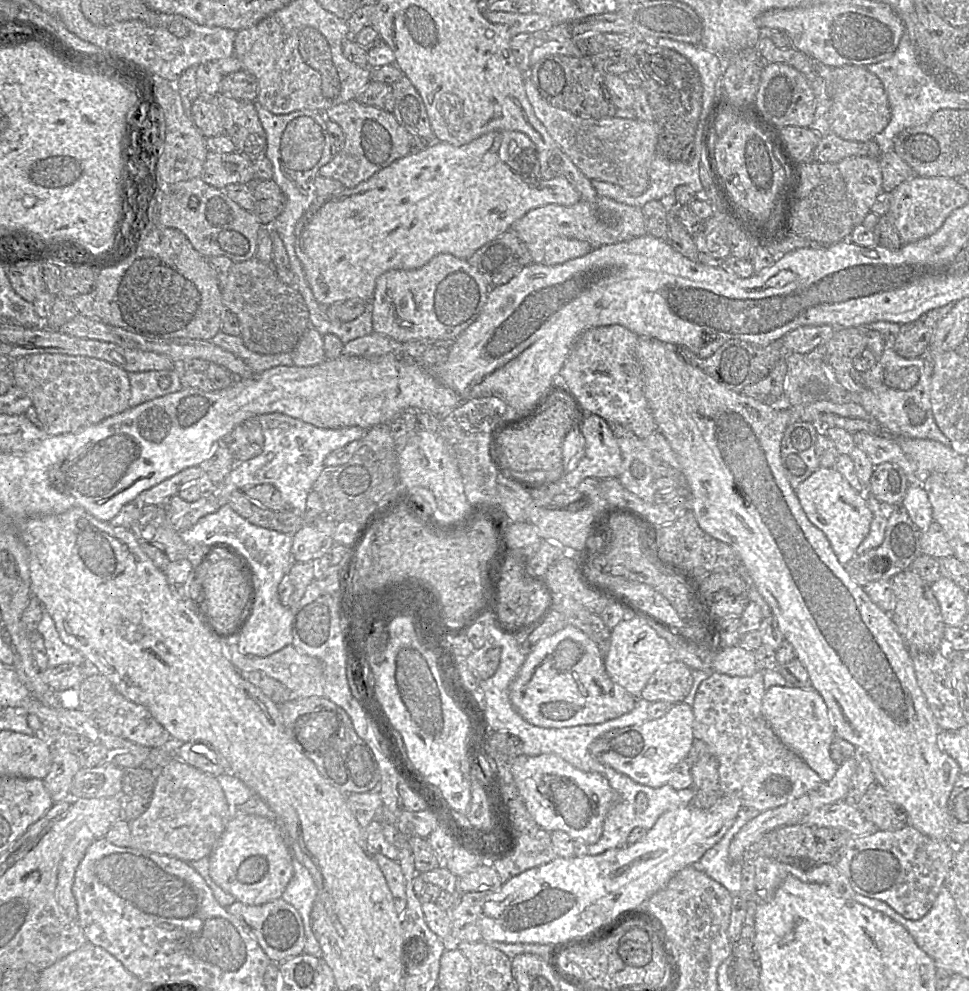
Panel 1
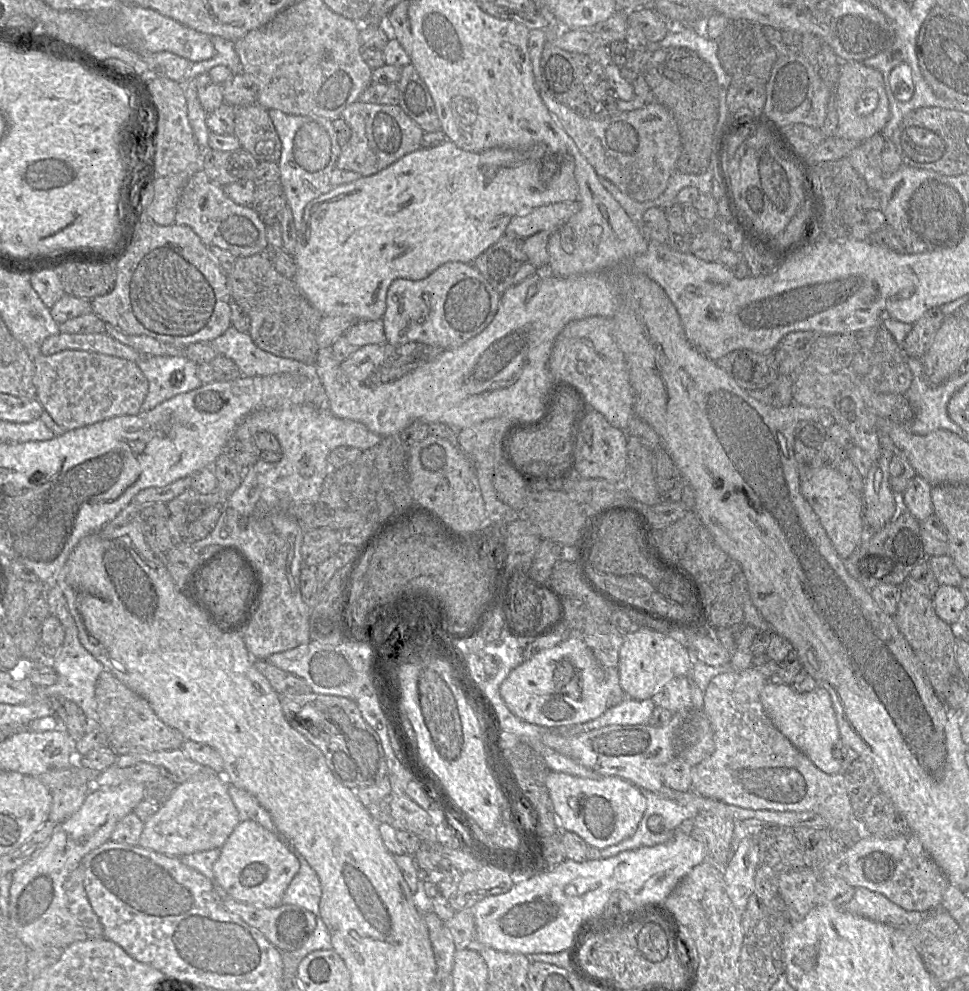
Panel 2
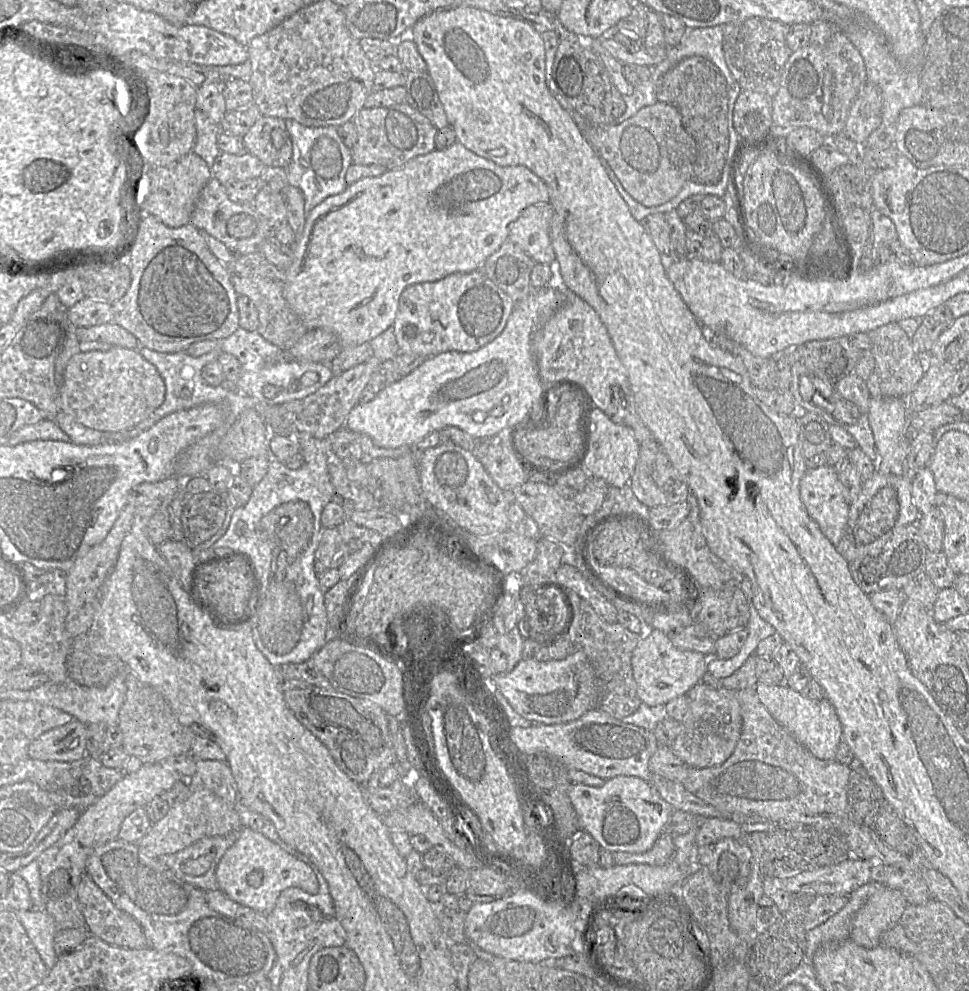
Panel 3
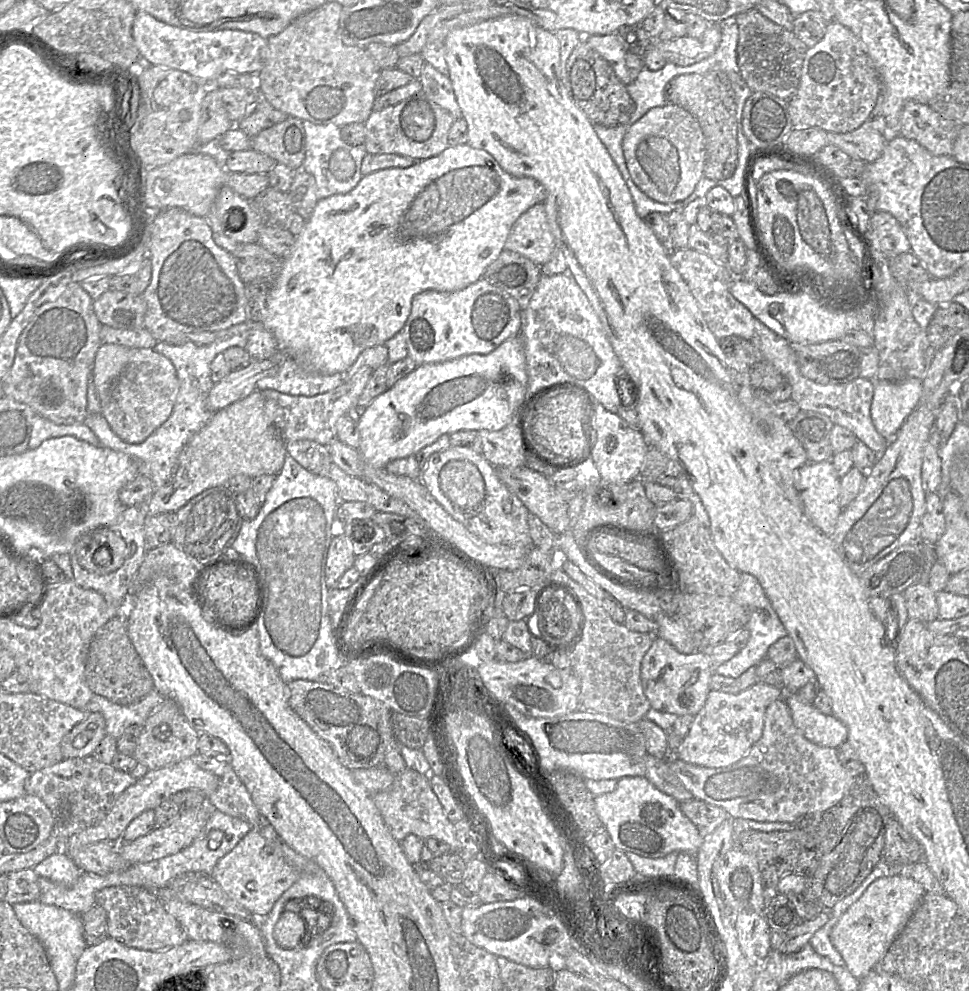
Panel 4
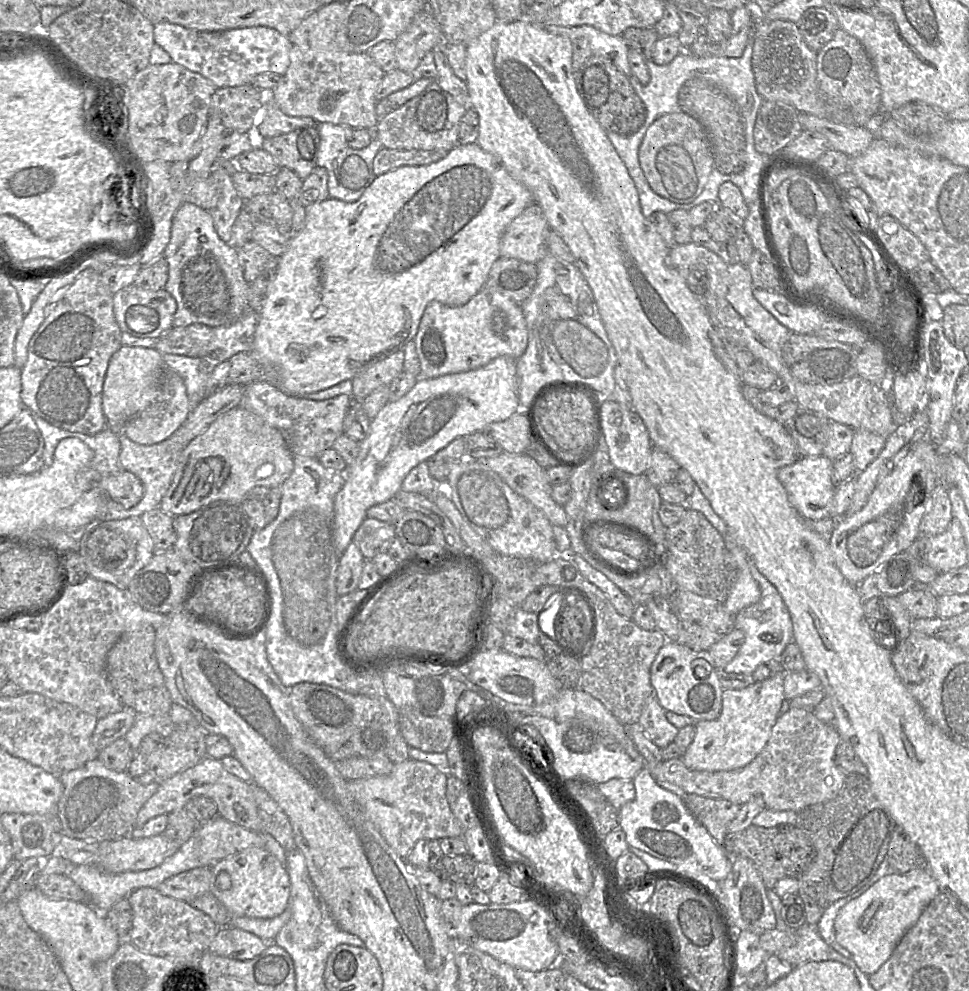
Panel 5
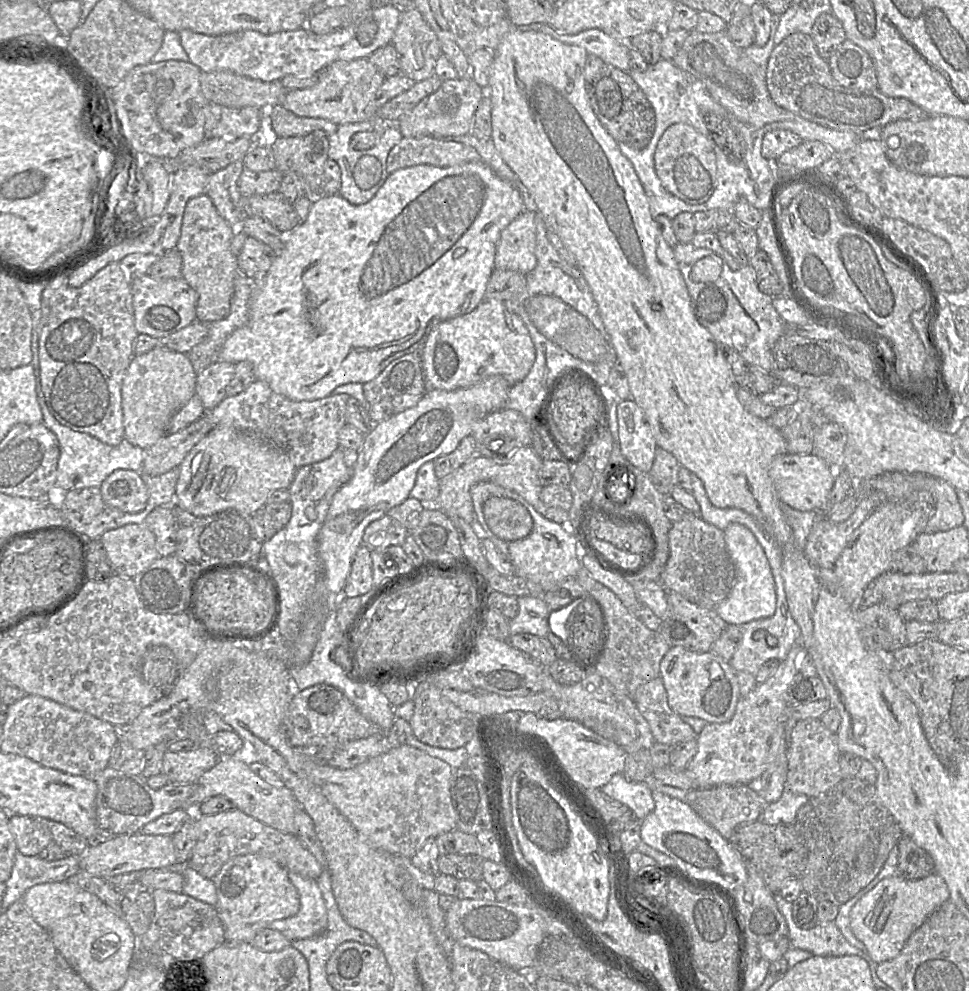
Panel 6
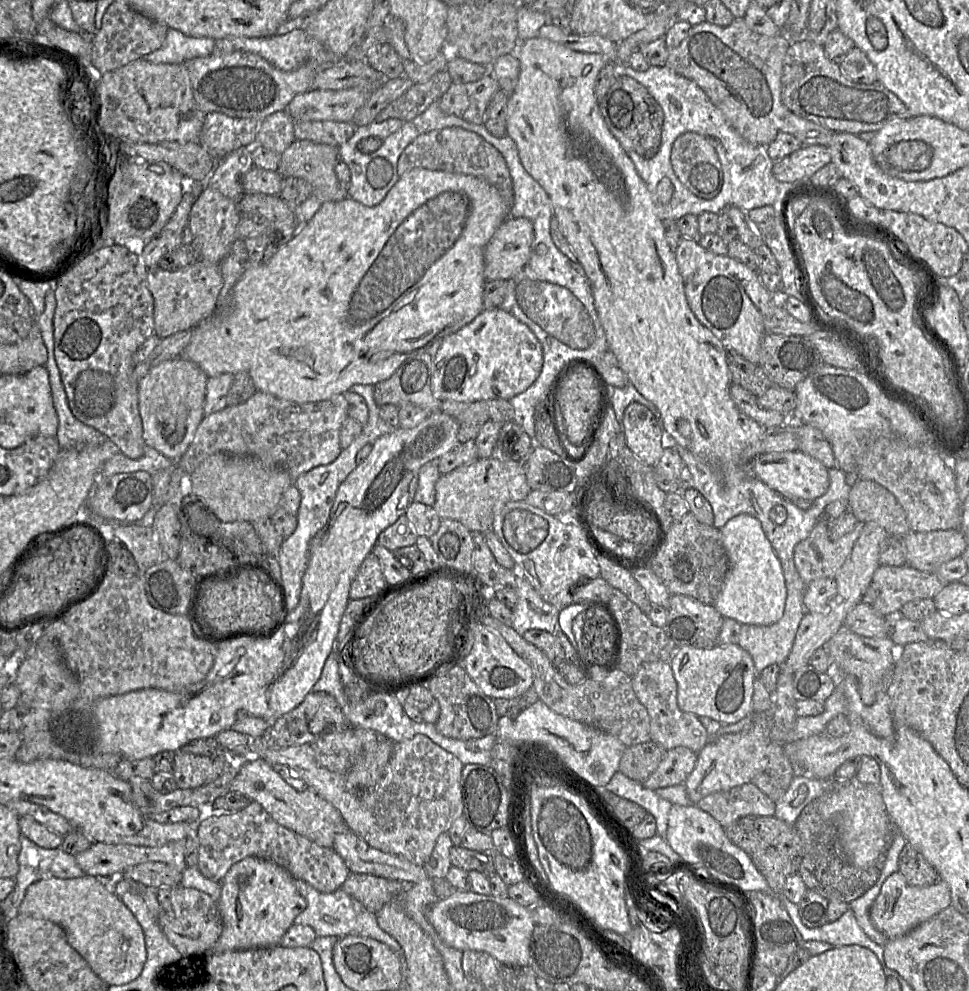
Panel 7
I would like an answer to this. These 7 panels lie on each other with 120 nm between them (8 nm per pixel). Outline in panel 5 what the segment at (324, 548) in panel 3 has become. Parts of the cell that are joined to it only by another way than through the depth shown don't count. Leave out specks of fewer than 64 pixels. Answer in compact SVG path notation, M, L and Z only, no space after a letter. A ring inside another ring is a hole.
M351 542L339 557L336 572L336 592L343 596L358 589L365 558L355 543Z

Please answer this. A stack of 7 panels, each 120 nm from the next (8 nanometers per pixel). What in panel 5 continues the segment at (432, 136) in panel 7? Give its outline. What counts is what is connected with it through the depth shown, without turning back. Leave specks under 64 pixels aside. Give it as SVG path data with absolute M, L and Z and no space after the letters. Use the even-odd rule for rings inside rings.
M382 148L373 160L376 176L401 166L421 166L437 162L446 157L446 150L394 150Z

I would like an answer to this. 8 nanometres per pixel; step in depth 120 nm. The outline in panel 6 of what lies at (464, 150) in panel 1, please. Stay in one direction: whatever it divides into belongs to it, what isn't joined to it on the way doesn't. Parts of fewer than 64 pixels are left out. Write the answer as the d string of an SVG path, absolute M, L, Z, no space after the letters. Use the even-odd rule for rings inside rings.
M482 161L469 162L450 167L436 167L432 165L420 164L398 169L388 175L385 183L381 186L381 188L369 202L361 205L353 205L339 194L314 198L315 201L313 202L309 210L306 221L304 221L303 224L301 224L299 227L285 236L282 247L278 251L277 256L272 262L267 275L261 282L255 282L250 300L250 314L248 322L243 327L235 330L226 339L222 347L216 353L214 362L230 362L237 364L241 361L249 361L253 364L254 373L257 377L257 380L267 383L274 392L283 395L293 401L310 401L325 398L331 396L334 389L338 386L348 383L365 384L376 378L394 360L406 354L412 353L412 351L408 351L408 348L419 340L426 338L431 329L438 323L468 314L473 311L485 299L486 287L492 275L492 272L495 269L494 261L501 232L525 210L524 197L521 191L517 187L511 185L510 183L497 176L494 171Z

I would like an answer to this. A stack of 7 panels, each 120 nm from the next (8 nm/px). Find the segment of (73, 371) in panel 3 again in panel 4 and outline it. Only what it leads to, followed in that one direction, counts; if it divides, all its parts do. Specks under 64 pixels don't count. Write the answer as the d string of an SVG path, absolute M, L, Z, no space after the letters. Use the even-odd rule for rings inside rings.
M132 349L130 360L101 402L100 414L124 442L145 441L171 415L179 392L179 380L169 359L153 349Z

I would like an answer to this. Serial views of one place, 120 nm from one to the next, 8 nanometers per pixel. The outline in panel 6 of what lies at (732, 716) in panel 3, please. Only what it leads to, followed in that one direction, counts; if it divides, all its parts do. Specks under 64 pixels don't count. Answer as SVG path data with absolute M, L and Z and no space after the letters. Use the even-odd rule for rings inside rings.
M800 643L796 644L790 650L786 658L780 661L780 664L776 671L765 682L757 684L757 686L751 692L739 698L735 713L729 721L722 723L707 723L707 725L702 729L702 731L697 735L697 752L686 767L686 772L692 779L694 779L694 781L697 783L698 788L707 788L726 784L755 784L759 780L763 771L766 769L770 741L772 739L774 731L776 730L777 725L781 721L784 721L786 727L786 721L788 720L787 690L791 685L791 682L793 681L795 675L799 673L798 661L804 652L805 651L803 646Z

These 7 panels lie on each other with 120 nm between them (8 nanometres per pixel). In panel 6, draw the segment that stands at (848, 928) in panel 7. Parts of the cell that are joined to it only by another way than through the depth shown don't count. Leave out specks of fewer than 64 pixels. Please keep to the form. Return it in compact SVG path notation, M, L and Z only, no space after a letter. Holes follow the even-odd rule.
M779 893L774 894L774 899L786 920L791 947L807 950L818 956L857 955L864 960L872 960L866 951L852 946L846 940L835 921L820 922L811 929L802 929L793 919L792 902L787 901Z

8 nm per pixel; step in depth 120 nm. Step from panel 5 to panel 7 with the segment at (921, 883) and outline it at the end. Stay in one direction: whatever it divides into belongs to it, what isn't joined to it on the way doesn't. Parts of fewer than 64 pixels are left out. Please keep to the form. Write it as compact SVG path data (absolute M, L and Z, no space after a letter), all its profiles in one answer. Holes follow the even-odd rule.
M895 872L883 883L869 916L873 926L891 940L908 933L950 905L950 889L943 880L927 887L915 887L908 885L901 873Z

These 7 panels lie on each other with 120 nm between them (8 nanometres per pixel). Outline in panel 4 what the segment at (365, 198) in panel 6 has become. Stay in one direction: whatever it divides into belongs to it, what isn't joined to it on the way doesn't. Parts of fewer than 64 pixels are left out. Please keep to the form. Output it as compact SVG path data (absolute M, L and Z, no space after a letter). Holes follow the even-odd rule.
M304 121L303 127L306 135L306 155L300 171L314 176L318 199L346 194L353 190L363 178L361 164L367 155L364 144L359 146L347 144L341 137L341 128L334 124L318 125Z

